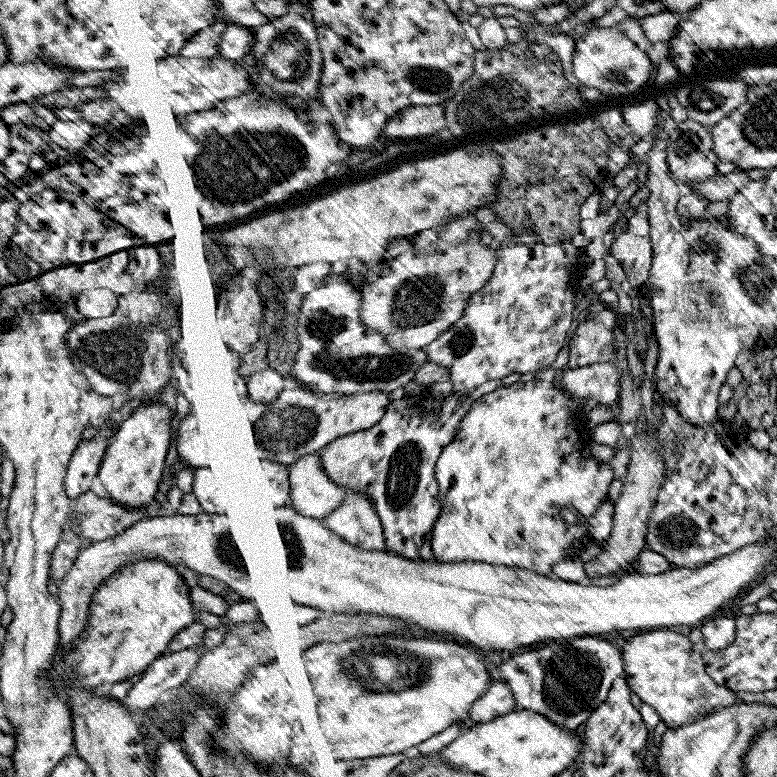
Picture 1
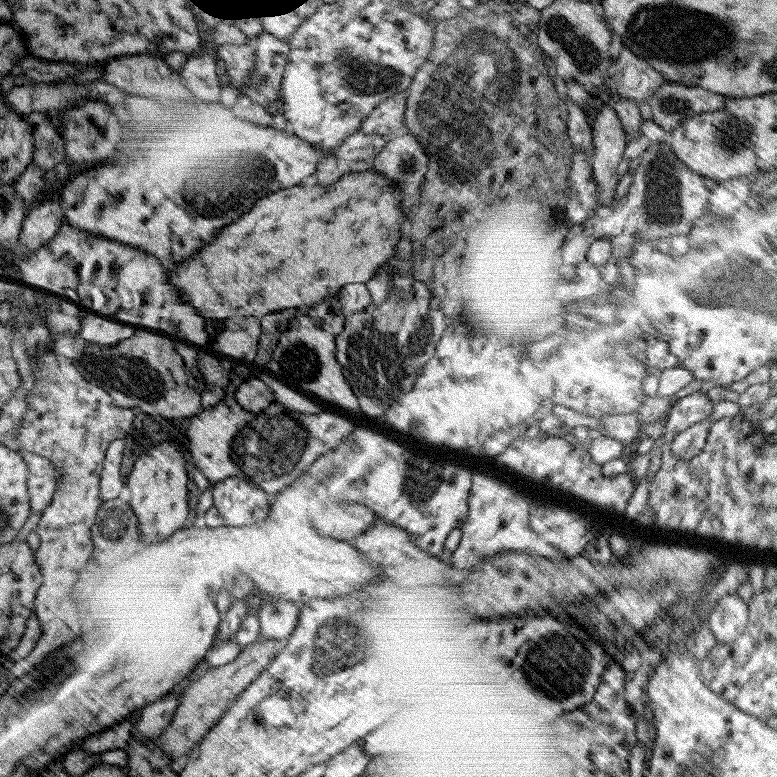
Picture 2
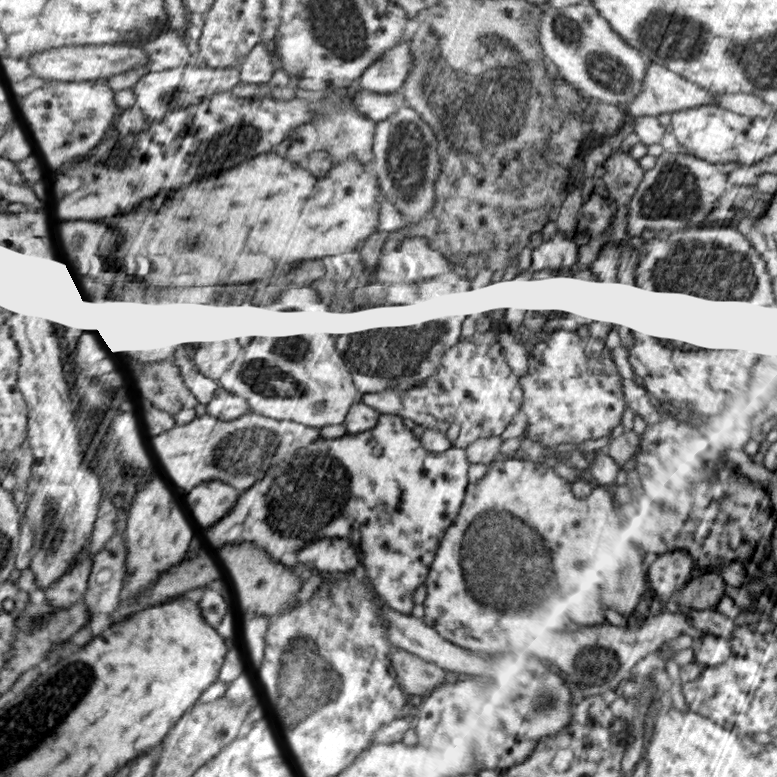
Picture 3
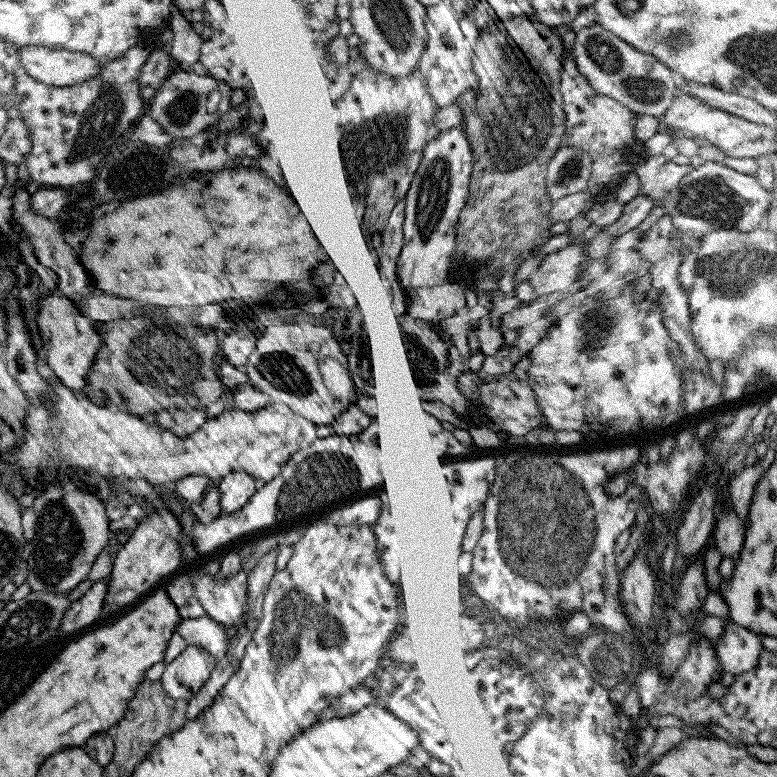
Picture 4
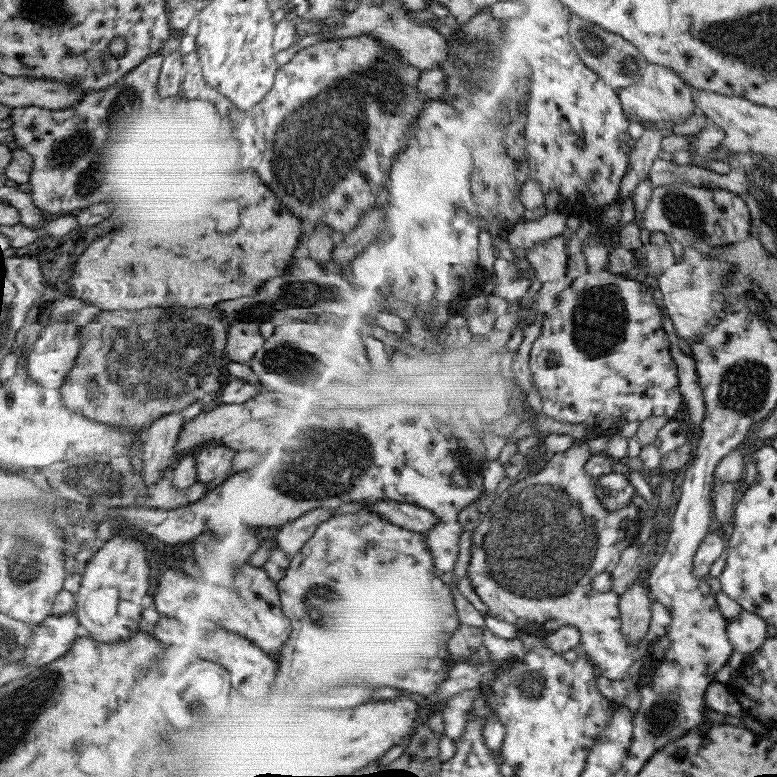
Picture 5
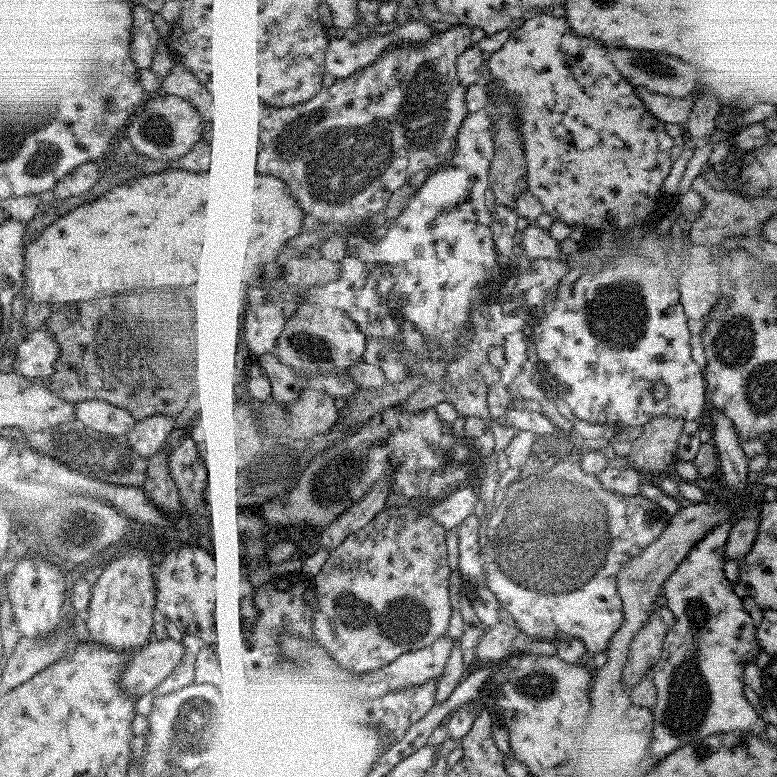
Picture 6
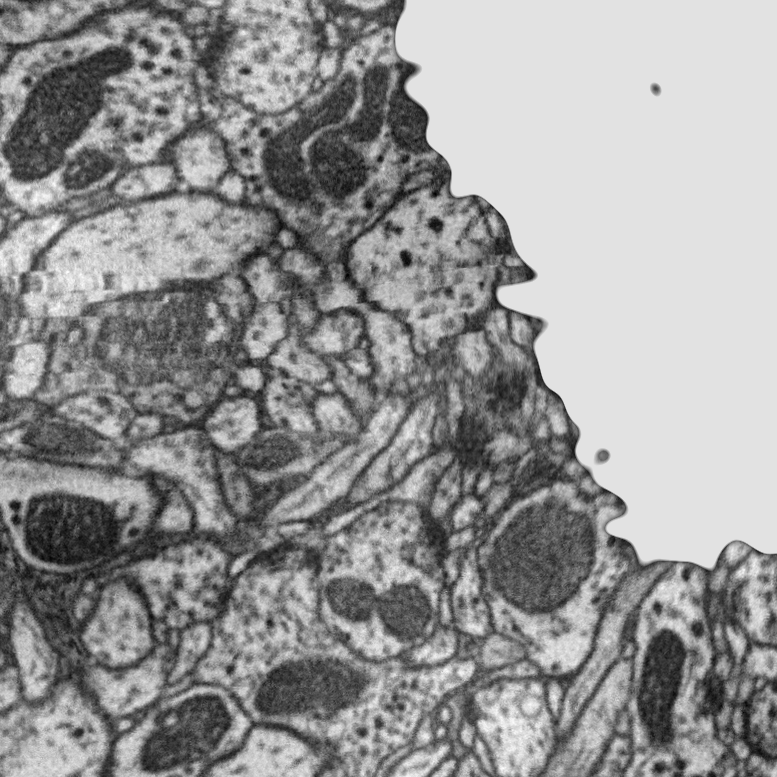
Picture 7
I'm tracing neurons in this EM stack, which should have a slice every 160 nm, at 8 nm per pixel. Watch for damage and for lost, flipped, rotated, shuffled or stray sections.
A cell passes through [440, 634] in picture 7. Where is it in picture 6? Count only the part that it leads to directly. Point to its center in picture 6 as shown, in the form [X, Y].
[414, 668]

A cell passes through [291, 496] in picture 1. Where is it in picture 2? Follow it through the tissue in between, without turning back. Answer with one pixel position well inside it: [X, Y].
[346, 523]

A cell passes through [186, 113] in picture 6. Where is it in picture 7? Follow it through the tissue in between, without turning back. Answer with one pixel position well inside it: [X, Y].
[199, 161]

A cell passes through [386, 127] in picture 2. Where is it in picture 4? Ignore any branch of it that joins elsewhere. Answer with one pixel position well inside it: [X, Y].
[446, 67]

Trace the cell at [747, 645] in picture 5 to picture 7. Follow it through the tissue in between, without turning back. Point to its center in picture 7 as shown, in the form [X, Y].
[758, 662]

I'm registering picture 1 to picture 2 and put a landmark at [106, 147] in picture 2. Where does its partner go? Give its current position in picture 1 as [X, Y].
[79, 148]

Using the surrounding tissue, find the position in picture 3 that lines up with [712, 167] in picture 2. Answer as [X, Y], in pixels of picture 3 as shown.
[717, 160]

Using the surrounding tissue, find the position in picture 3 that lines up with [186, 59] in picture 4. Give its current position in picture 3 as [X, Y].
[180, 54]

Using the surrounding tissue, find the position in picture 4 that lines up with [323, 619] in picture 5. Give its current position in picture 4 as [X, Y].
[300, 625]

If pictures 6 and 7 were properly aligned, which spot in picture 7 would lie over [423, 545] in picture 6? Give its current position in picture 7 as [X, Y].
[414, 552]

